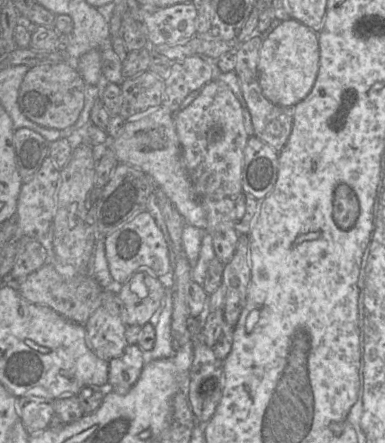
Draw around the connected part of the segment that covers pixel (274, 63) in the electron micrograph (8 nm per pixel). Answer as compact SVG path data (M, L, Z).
M295 19L281 21L259 51L258 79L264 96L278 106L295 106L312 90L319 71L318 33Z

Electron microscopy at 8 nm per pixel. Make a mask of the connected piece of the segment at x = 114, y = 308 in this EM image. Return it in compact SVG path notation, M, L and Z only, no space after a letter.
M104 289L100 306L85 325L87 345L100 359L110 361L117 358L129 345L125 338L126 328L117 294Z

